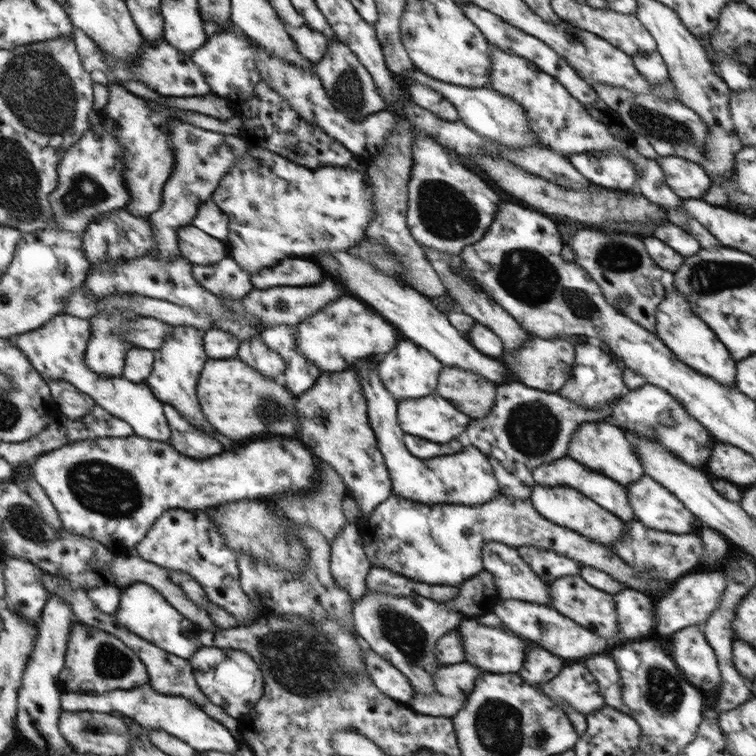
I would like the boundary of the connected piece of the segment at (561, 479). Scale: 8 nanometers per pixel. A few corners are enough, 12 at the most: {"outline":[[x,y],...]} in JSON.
{"outline":[[566,456],[533,470],[537,484],[579,489],[624,522],[626,485]]}

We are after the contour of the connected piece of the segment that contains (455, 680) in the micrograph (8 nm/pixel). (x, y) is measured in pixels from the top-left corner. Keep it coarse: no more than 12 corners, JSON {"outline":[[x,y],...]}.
{"outline":[[465,660],[436,674],[438,697],[415,692],[407,705],[453,717],[483,670]]}

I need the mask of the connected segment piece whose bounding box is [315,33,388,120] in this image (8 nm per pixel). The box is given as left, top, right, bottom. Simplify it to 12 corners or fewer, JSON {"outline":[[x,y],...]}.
{"outline":[[333,33],[316,65],[352,120],[388,109],[367,67]]}

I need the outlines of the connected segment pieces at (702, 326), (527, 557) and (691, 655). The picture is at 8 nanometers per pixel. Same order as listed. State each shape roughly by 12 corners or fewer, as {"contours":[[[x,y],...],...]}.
{"contours":[[[675,288],[656,334],[696,372],[736,387],[736,361]],[[516,548],[544,581],[578,575],[582,564],[553,550]],[[704,624],[672,634],[672,659],[700,690],[722,671]]]}

